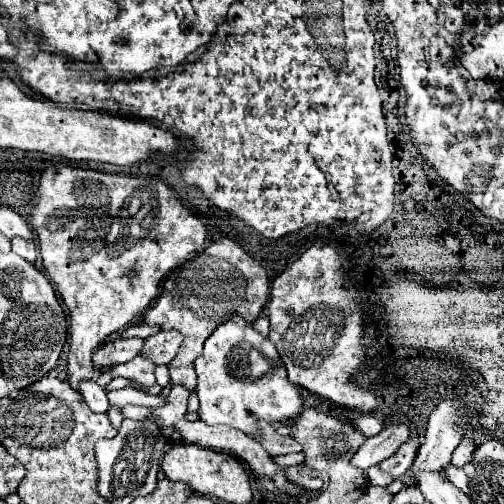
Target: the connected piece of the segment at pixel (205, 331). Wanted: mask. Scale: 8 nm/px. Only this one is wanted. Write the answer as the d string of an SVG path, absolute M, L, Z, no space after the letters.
M219 239L211 243L201 253L193 255L181 267L173 269L165 279L161 297L145 313L145 323L161 325L161 329L175 329L185 339L179 353L167 365L171 381L175 385L185 385L195 389L195 369L193 361L203 351L205 339L233 315L241 315L247 323L253 323L269 297L269 277L267 271L249 257L233 239Z

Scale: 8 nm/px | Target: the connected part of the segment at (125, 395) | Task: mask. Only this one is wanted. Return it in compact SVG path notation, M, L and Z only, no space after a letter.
M123 387L123 389L117 389L117 391L109 391L107 393L109 397L109 405L111 407L123 407L127 403L131 405L145 405L145 407L163 407L167 403L165 397L161 395L149 395L149 393L143 393L143 391L137 391L133 387Z

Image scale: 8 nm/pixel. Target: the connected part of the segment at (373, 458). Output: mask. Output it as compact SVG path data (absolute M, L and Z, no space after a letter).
M391 423L383 427L379 435L369 437L365 445L359 447L359 451L353 455L353 465L357 465L359 469L367 469L371 465L381 463L383 459L391 457L399 449L399 445L407 441L409 435L411 435L411 429L409 425L403 425L403 423Z

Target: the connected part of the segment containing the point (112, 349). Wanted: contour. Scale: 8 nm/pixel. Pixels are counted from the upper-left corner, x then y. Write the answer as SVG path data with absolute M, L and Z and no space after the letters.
M139 337L115 339L115 341L99 347L93 353L93 363L95 363L95 367L105 367L105 365L111 365L111 363L127 363L141 353L143 343L145 341L139 339Z

